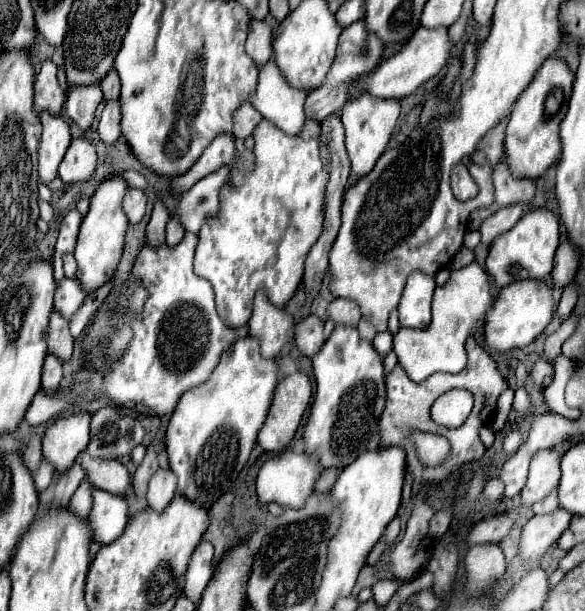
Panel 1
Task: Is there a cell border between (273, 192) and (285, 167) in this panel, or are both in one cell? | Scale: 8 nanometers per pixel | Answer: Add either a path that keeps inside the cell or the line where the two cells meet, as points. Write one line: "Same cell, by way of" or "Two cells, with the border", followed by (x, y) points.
Same cell, by way of (274, 176)

